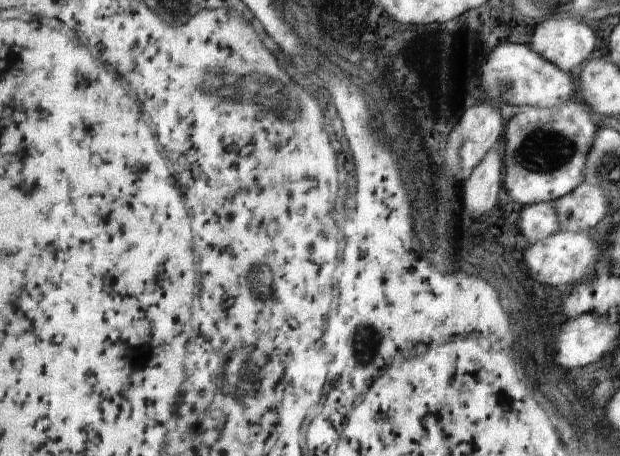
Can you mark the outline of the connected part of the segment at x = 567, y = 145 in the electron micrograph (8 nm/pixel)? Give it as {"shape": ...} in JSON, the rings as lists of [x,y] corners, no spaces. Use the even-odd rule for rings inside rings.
{"shape":[[[574,98],[554,108],[538,108],[522,106],[518,114],[514,115],[503,128],[503,166],[504,188],[510,198],[518,204],[533,205],[556,201],[565,194],[572,193],[586,178],[588,156],[594,147],[594,140],[600,132],[600,126],[593,122],[592,108],[584,101],[578,102]]]}

